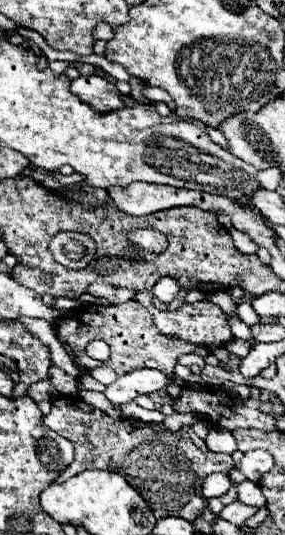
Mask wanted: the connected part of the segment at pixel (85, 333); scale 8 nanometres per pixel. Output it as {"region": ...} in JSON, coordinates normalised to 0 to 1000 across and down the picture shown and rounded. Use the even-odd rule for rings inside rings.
{"region":[[[453,561],[439,568],[404,568],[404,572],[284,572],[277,579],[249,579],[235,583],[235,591],[207,594],[207,602],[193,606],[193,617],[200,617],[207,639],[242,658],[263,680],[284,680],[305,688],[340,688],[375,680],[411,699],[446,699],[481,688],[537,688],[537,692],[565,692],[586,703],[607,703],[607,688],[628,665],[705,658],[705,650],[691,650],[684,643],[663,643],[642,636],[600,636],[572,628],[544,613],[537,591],[523,587],[523,579],[502,576],[481,561]],[[333,632],[368,636],[382,643],[389,669],[375,677],[340,677],[305,665],[298,647]]]}

